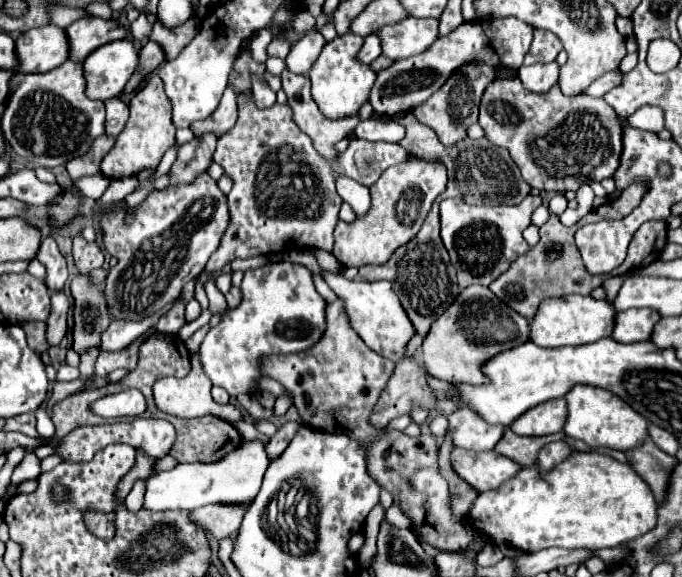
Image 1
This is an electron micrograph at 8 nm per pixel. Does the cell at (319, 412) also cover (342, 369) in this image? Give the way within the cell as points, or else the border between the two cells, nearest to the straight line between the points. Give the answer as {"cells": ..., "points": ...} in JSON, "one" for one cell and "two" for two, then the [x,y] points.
{"cells":"one","points":[[343,395]]}

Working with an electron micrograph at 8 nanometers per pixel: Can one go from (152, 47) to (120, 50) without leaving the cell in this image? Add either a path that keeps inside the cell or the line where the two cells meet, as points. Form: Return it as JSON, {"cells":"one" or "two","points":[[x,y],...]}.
{"cells":"two","points":[[124,93],[125,87],[127,86],[129,79],[133,76],[133,73],[136,71],[136,68],[138,67],[140,52]]}

